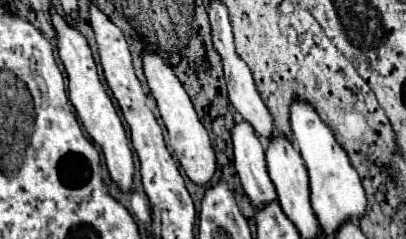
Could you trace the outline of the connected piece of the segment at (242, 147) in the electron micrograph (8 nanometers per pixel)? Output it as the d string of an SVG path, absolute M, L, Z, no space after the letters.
M246 120L234 122L232 146L234 146L234 168L252 204L258 208L262 206L262 202L270 202L270 198L276 198L274 184L270 182L266 170L264 148L254 128Z

